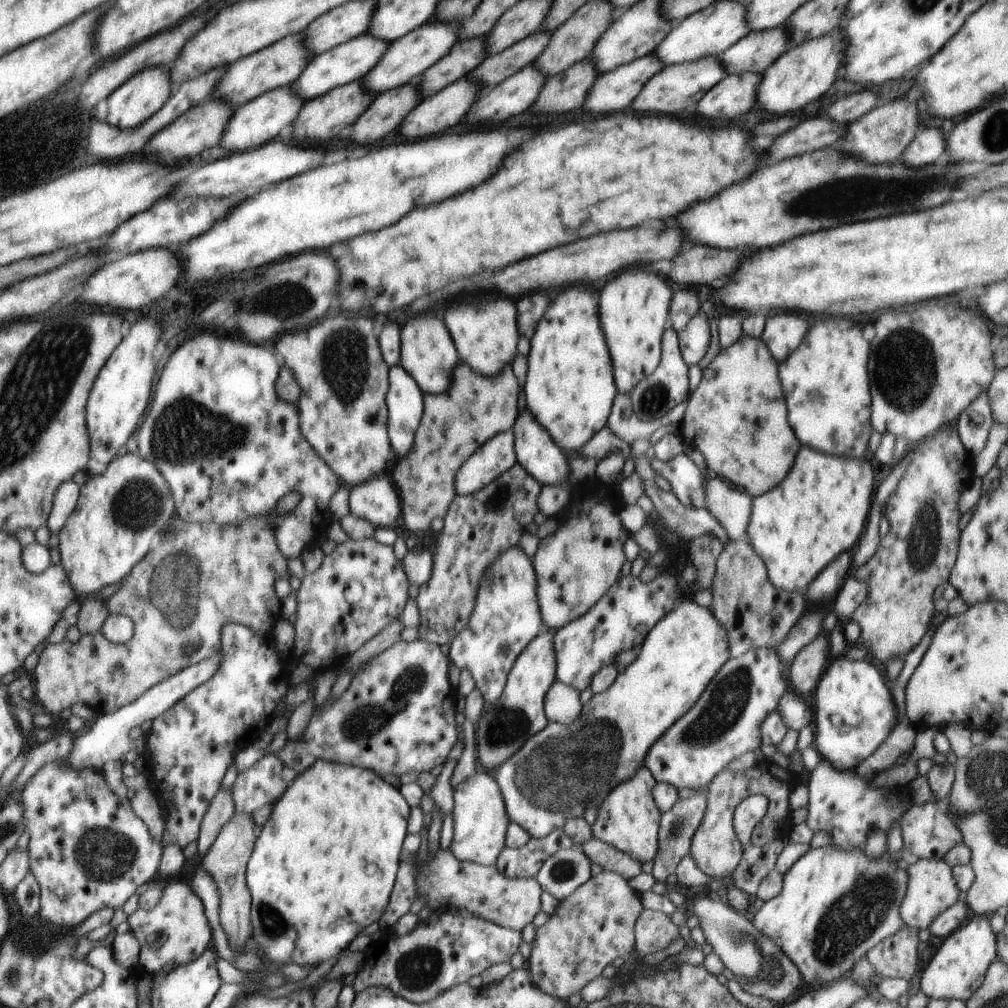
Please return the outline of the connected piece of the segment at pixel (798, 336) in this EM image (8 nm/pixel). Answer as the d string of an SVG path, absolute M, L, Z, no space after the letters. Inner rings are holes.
M780 312L766 322L762 340L776 360L784 360L792 350L796 350L798 342L804 340L806 332L808 322L802 316L794 312Z

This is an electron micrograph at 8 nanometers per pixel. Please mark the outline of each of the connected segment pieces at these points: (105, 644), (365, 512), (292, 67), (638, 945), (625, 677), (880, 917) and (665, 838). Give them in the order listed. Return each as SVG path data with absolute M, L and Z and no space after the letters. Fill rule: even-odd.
M251 517L250 519L242 520L238 525L217 525L216 523L188 523L180 518L173 522L173 526L165 532L165 537L158 543L158 550L147 555L131 570L130 576L123 582L123 587L106 600L106 604L110 613L126 615L132 620L134 625L132 638L125 643L113 643L101 631L95 633L84 633L76 643L71 643L69 640L64 640L58 644L50 644L44 647L44 650L39 652L39 661L33 671L31 678L33 680L34 693L37 700L42 703L46 712L51 714L60 714L60 708L64 708L64 694L76 694L78 700L86 703L91 707L96 716L115 713L116 710L122 709L123 706L130 705L131 702L138 700L144 693L150 691L159 682L166 681L167 678L174 676L181 670L187 669L189 666L210 658L213 654L218 653L222 649L222 628L228 623L236 623L244 625L255 632L262 634L271 634L274 624L282 618L281 603L274 591L274 582L283 578L288 580L291 576L287 569L287 558L280 552L278 548L273 527L269 524L271 517ZM186 645L196 645L197 650L190 655L185 653Z
M388 473L375 476L349 488L349 512L372 523L376 528L390 528L400 518L401 502L398 490Z
M303 32L288 35L254 54L233 62L215 87L211 98L222 97L234 110L265 92L292 85L314 57L313 52L305 45Z
M644 909L635 924L635 949L643 956L664 950L678 937L679 928L662 911Z
M680 600L676 606L664 618L661 618L654 628L647 634L642 646L640 646L637 658L624 673L618 674L614 684L604 690L604 692L595 694L587 703L583 704L583 709L579 717L568 725L557 722L548 722L548 724L536 734L528 737L528 740L512 755L507 758L500 766L494 770L494 778L501 788L501 793L505 802L505 809L509 820L519 824L524 830L528 831L531 838L542 838L549 835L554 829L563 828L563 824L568 817L582 817L587 808L596 809L605 799L605 796L620 782L632 778L632 775L638 770L638 767L645 762L645 756L648 749L664 734L685 712L688 712L696 704L700 695L707 689L708 684L716 676L716 673L724 666L724 663L731 657L729 653L729 638L727 632L720 624L720 621L714 616L711 607L700 606L696 601Z
M832 843L824 845L818 848L810 847L806 854L803 854L784 874L783 874L783 887L780 894L777 894L774 898L767 900L762 908L756 912L753 919L753 925L762 934L769 936L778 947L782 949L782 952L788 956L788 958L798 967L801 972L801 976L805 982L812 984L812 986L822 986L843 977L848 974L853 966L867 954L867 952L874 948L879 942L882 942L885 938L894 936L899 930L902 930L905 926L905 922L901 917L901 906L907 893L908 884L908 864L892 860L888 851L884 852L881 856L869 857L864 853L864 846L854 847L853 849L843 849Z
M708 786L698 790L689 798L679 798L670 810L661 813L658 848L653 860L652 873L658 882L666 882L666 878L676 872L678 862L684 858L684 855L689 853L692 837L698 826L700 826L707 807L707 792Z

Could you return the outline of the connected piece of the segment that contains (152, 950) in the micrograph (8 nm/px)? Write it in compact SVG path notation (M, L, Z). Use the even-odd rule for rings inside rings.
M176 880L163 888L158 903L149 909L137 909L126 922L140 945L139 969L151 975L158 975L170 963L180 966L194 962L212 942L212 926L202 898L188 884Z

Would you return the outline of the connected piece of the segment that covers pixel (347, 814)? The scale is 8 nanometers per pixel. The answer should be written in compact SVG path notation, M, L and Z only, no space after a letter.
M318 759L303 770L273 804L270 816L262 826L260 840L256 841L255 852L247 865L247 885L252 893L252 940L254 944L272 961L279 965L297 963L309 969L322 961L336 956L346 949L363 928L376 922L387 909L401 863L402 842L407 835L406 825L410 806L395 786L385 782L381 775L367 767L352 766Z

